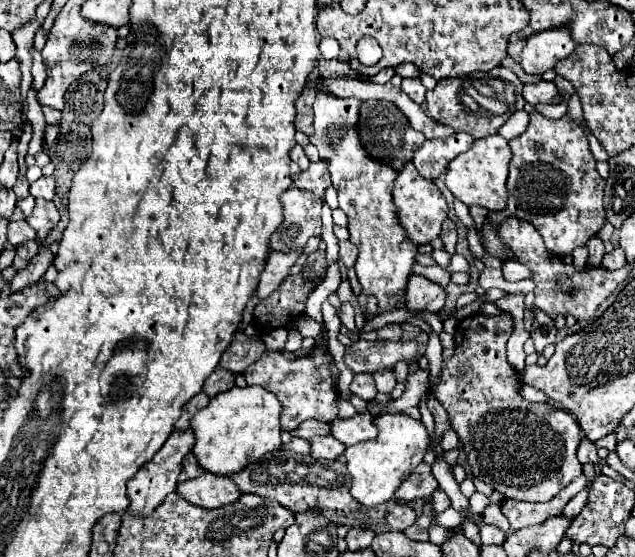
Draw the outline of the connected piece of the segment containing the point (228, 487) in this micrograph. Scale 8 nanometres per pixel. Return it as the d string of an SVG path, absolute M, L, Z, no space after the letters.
M205 472L199 478L179 484L177 494L195 506L213 510L213 508L221 508L225 504L235 502L241 496L241 490L235 488L235 482L231 478Z

